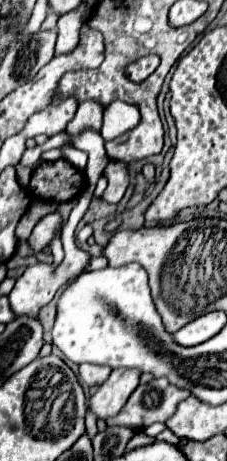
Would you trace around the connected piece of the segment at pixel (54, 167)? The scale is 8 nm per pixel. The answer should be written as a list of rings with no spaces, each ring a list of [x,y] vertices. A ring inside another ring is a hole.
[[[67,160],[57,162],[41,162],[29,184],[29,194],[43,200],[67,202],[79,196],[87,188],[85,174],[71,166]]]

